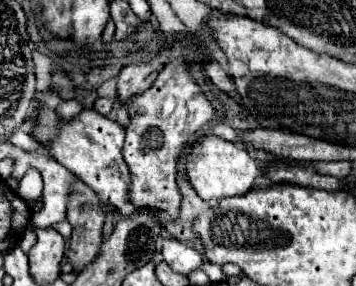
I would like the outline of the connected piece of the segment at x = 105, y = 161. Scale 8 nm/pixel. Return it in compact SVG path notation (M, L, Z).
M42 105L42 113L38 113L38 129L34 129L34 137L40 143L46 143L52 139L50 153L52 157L70 169L76 177L80 177L86 185L90 185L102 201L110 201L114 209L118 209L120 215L130 215L136 211L134 205L130 205L126 197L128 189L128 169L122 161L122 145L124 145L124 127L108 117L102 117L100 113L94 113L92 109L84 109L78 117L74 117L68 123L62 123L62 119L56 115L54 109L48 105Z

